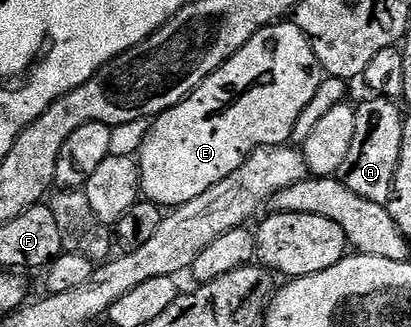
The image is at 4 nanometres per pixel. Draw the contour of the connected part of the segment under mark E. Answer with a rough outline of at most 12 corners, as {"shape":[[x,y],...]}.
{"shape":[[295,22],[262,27],[155,116],[146,202],[180,207],[284,146],[323,84]]}

